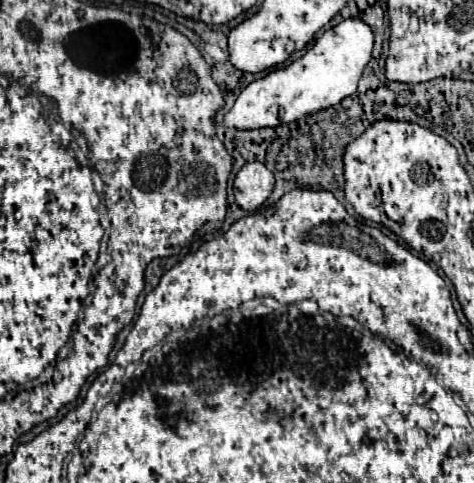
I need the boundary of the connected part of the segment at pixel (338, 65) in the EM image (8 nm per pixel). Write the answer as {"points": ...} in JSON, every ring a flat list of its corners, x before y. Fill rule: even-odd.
{"points":[[357,17,341,21,333,29,325,31,303,57,249,83,239,93,231,111,225,113,225,125,235,129,277,127,281,123,291,123,309,113,341,103,341,99,357,91,357,83,371,59,371,51,371,27]]}

